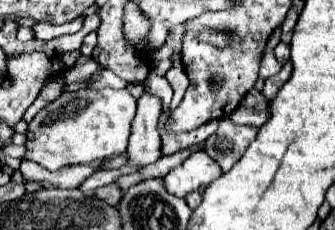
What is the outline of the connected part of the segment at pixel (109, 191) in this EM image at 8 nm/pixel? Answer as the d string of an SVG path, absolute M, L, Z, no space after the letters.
M104 185L104 187L98 187L94 191L94 197L98 197L100 201L106 201L108 205L118 205L120 197L122 197L122 191L116 187L116 185Z

